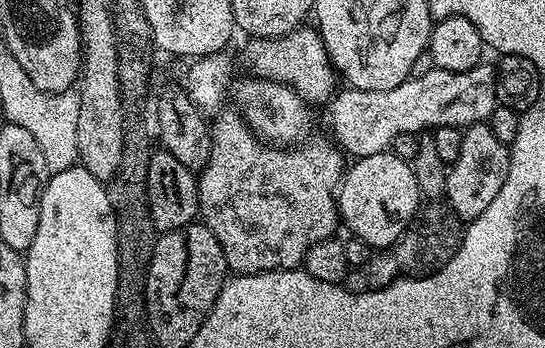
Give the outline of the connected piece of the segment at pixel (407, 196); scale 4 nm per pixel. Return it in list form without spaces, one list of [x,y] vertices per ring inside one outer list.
[[[386,151],[379,155],[367,155],[356,158],[346,168],[341,184],[337,187],[337,211],[340,220],[350,230],[352,236],[363,239],[374,250],[385,249],[395,243],[403,235],[403,231],[413,222],[422,208],[423,198],[420,193],[419,183],[413,174],[412,164],[399,159],[393,152]]]

